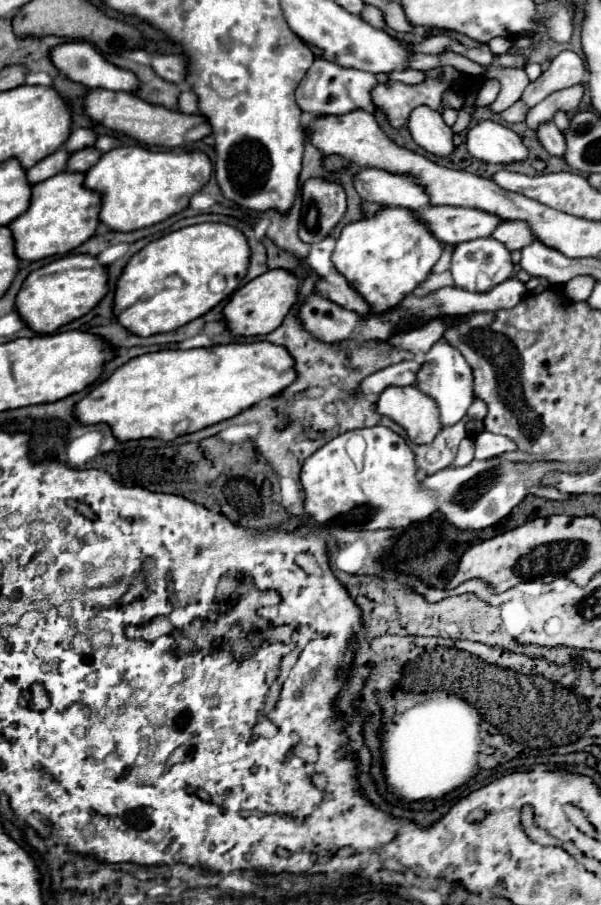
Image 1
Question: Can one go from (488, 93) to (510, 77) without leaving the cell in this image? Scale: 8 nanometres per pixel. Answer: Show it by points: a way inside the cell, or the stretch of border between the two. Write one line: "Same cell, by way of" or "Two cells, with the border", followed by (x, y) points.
Two cells, with the border (485, 78), (493, 78), (497, 80), (501, 85), (501, 91), (499, 92), (497, 99), (490, 106)

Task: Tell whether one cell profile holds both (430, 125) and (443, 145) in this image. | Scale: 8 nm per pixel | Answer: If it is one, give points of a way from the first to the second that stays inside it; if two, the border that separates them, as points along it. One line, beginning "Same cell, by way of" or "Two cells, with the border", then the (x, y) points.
Same cell, by way of (436, 135)

